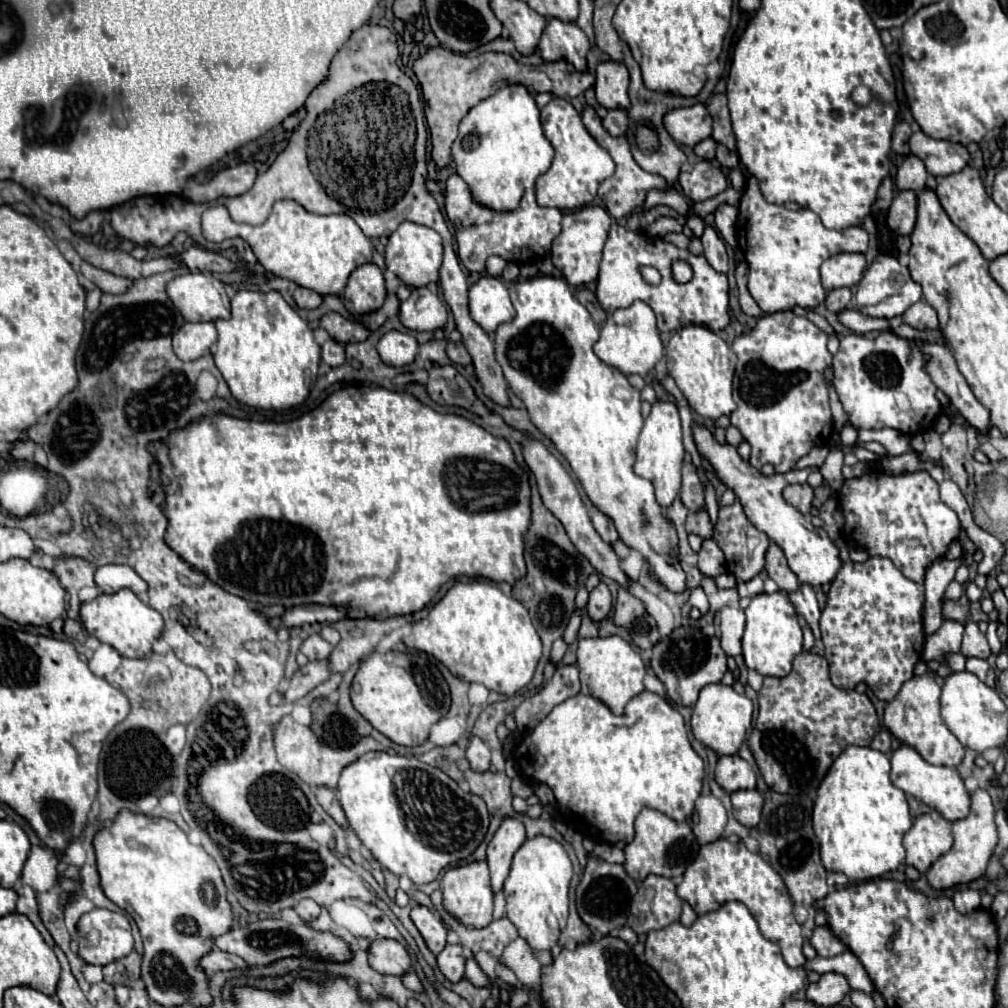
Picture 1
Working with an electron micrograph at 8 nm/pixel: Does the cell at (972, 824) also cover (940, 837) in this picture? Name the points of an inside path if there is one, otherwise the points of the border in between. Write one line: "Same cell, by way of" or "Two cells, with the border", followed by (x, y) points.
Two cells, with the border (926, 874), (939, 857), (942, 857), (951, 850), (954, 843), (952, 822)

